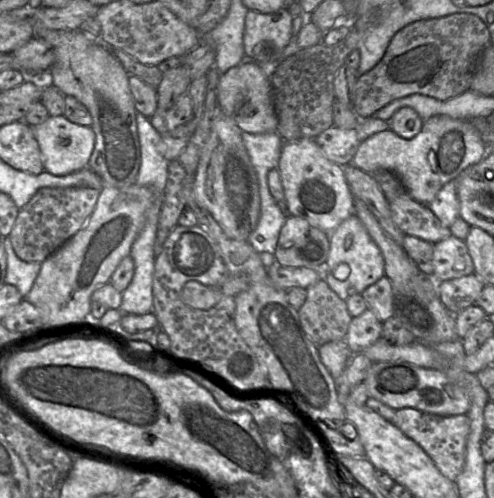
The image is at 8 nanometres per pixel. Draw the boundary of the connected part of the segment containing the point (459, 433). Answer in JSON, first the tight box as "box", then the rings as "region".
{"box":[392,408,470,482],"region":[[[402,408],[396,410],[392,423],[421,446],[443,476],[453,482],[456,481],[464,468],[466,443],[470,433],[470,419],[466,414],[440,416],[414,408]]]}

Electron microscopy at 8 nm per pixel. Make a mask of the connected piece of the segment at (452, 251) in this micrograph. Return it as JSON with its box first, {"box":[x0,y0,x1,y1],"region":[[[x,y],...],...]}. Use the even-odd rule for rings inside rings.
{"box":[433,236,474,282],"region":[[[450,236],[434,244],[433,274],[436,282],[474,273],[474,265],[465,241]]]}

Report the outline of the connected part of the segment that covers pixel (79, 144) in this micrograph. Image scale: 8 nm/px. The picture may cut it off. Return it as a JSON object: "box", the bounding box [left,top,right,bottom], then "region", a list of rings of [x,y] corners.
{"box":[30,115,95,176],"region":[[[64,115],[49,116],[43,123],[30,126],[40,148],[44,170],[55,176],[65,176],[88,167],[95,146],[92,127],[70,122]]]}

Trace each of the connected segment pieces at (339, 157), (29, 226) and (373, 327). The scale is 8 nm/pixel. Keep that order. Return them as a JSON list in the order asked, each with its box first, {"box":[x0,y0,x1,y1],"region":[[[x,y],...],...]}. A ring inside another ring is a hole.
[{"box":[315,126,360,166],"region":[[[335,126],[319,134],[315,142],[325,157],[339,166],[351,164],[360,144],[356,129]]]},{"box":[8,187,100,263],"region":[[[89,187],[40,188],[28,203],[19,209],[14,226],[8,236],[16,255],[26,262],[42,263],[84,227],[96,207],[99,195],[100,190]]]},{"box":[345,309,382,354],"region":[[[369,309],[353,317],[345,337],[350,351],[353,354],[359,354],[375,343],[381,337],[382,324]]]}]

